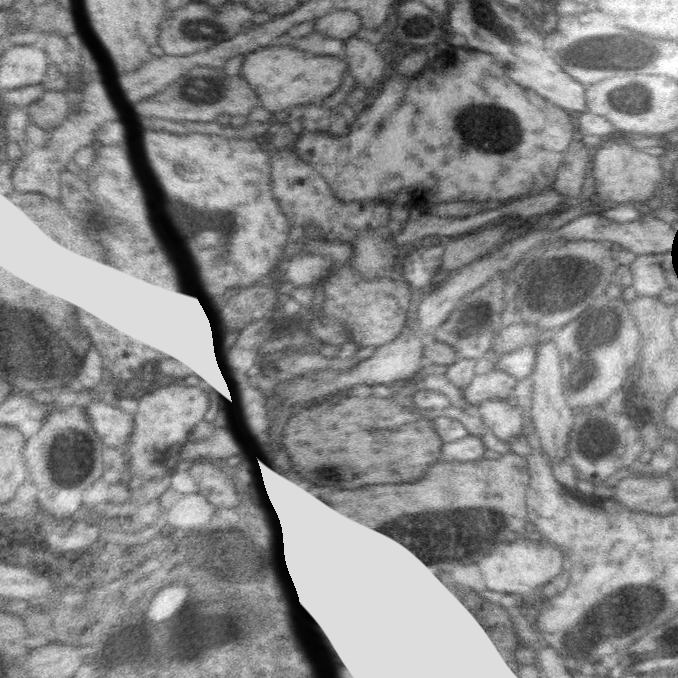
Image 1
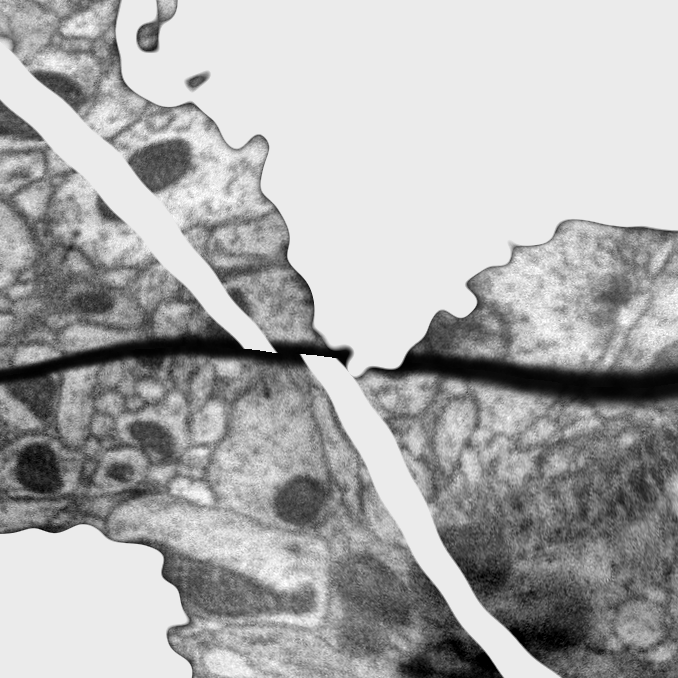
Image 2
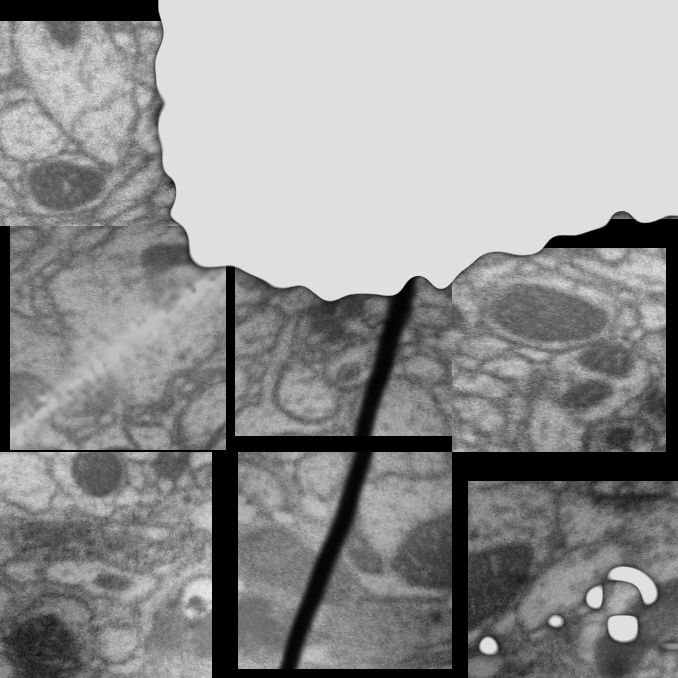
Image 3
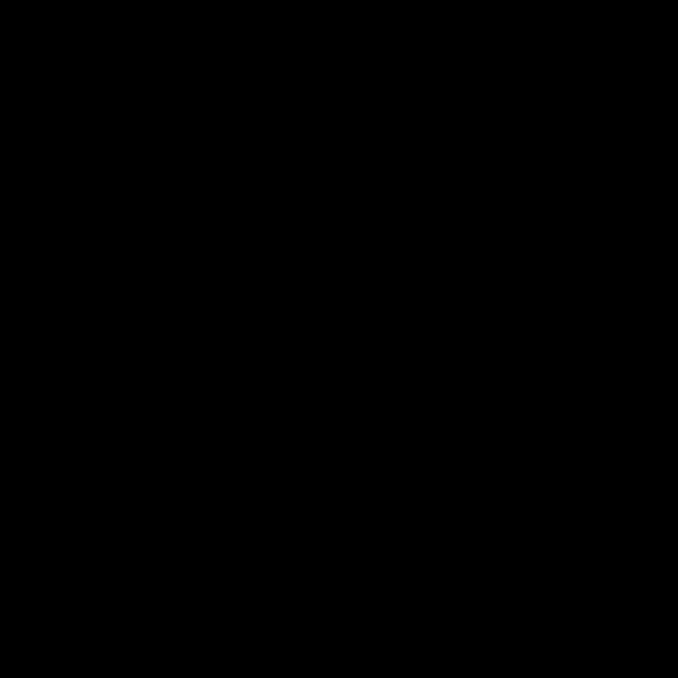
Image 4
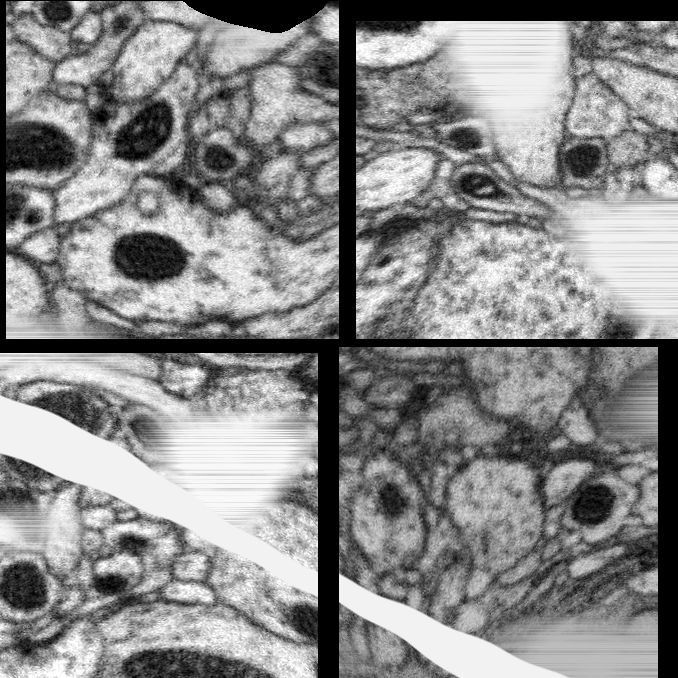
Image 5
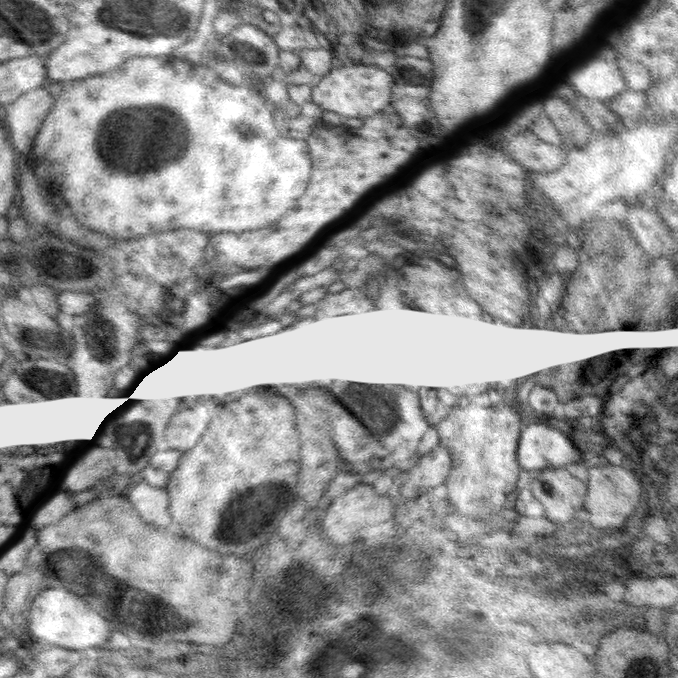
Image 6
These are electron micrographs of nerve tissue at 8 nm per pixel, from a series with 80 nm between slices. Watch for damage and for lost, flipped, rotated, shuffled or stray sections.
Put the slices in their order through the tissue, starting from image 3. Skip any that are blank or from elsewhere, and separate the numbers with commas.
3, 1, 5, 2, 6

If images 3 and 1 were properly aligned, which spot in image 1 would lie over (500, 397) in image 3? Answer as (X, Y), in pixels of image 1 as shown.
(514, 392)

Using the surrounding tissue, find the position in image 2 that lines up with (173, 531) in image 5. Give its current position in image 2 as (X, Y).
(177, 420)

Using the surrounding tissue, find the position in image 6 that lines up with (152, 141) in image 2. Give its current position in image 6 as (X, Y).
(133, 102)

